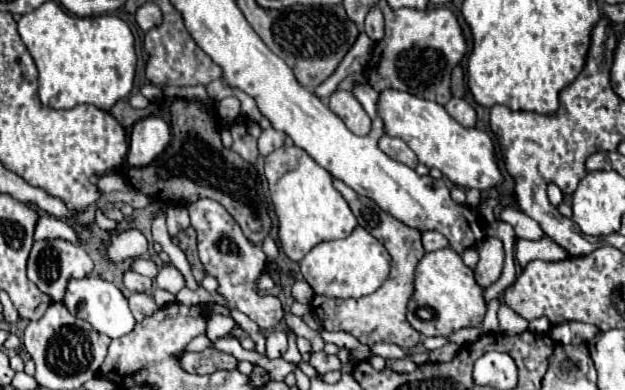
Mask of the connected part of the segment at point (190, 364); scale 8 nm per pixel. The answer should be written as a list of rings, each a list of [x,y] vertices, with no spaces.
[[[207,347],[205,351],[199,353],[185,353],[181,357],[181,367],[189,373],[211,373],[217,369],[235,369],[237,367],[237,359],[229,353],[223,353],[215,347]]]

